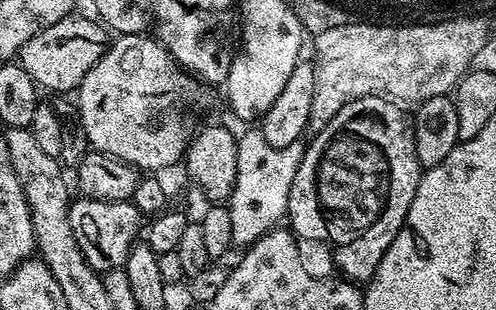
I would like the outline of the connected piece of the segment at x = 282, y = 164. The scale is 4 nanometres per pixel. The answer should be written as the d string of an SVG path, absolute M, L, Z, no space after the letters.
M259 127L237 137L238 173L228 201L230 230L233 245L247 248L273 229L288 213L290 184L304 155L303 141L288 144L285 148L273 148Z

